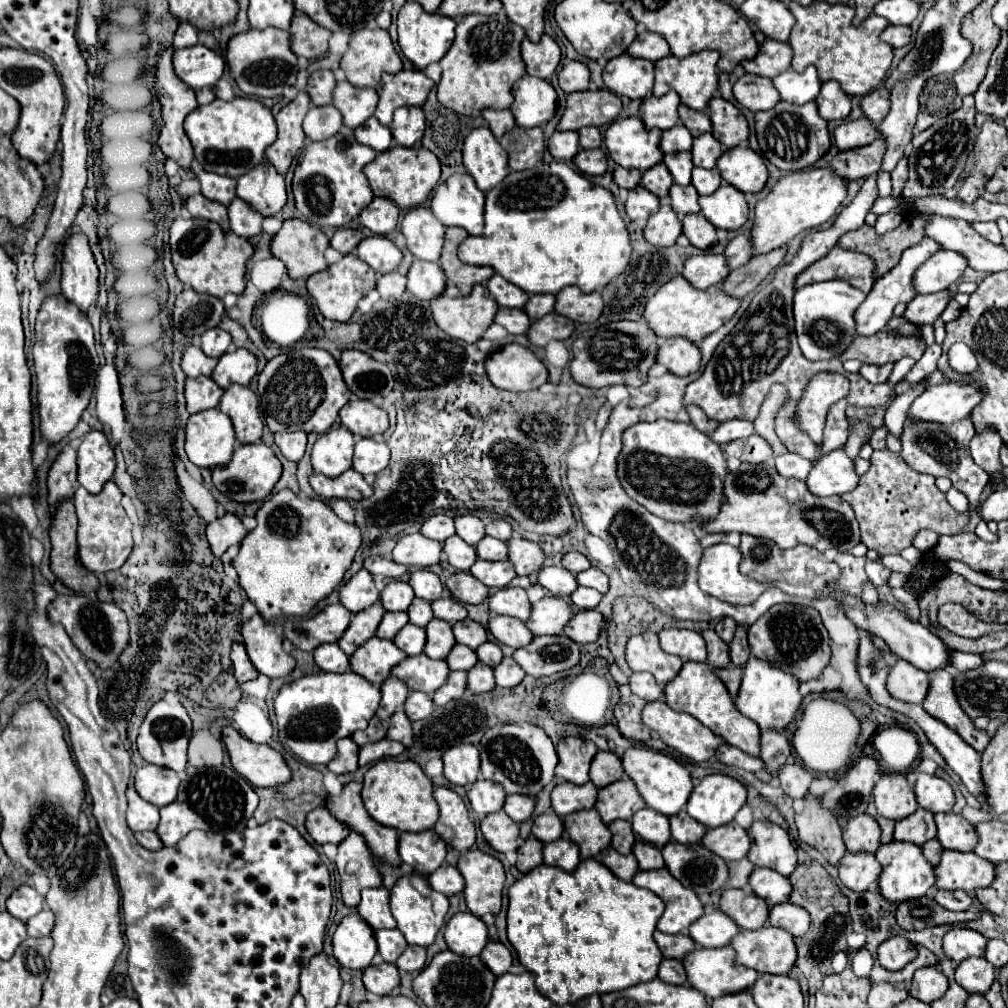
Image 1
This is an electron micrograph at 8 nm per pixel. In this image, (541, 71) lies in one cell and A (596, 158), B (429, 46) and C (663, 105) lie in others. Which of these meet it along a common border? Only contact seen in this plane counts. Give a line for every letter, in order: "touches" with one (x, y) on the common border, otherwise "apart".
A: apart
B: apart
C: apart

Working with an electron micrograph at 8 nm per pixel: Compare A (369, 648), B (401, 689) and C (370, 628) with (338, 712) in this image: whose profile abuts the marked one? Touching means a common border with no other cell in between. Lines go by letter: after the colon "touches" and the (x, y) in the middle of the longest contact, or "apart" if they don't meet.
A: touches (361, 675)
B: touches (380, 700)
C: touches (342, 650)

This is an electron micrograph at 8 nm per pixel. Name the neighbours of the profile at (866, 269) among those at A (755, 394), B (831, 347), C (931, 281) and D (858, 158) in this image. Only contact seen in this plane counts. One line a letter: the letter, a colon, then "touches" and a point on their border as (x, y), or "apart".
A: touches (810, 265)
B: touches (835, 279)
C: apart
D: apart

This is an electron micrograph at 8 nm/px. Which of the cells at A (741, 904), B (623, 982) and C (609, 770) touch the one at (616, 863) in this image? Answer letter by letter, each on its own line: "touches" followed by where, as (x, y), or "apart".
A: apart
B: touches (611, 871)
C: apart

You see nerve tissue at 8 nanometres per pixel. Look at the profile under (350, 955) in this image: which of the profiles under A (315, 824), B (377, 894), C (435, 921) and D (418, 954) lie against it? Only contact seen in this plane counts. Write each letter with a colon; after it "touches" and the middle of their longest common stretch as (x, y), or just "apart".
A: apart
B: touches (365, 921)
C: apart
D: apart

